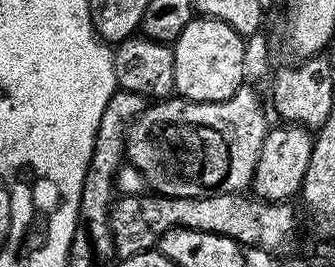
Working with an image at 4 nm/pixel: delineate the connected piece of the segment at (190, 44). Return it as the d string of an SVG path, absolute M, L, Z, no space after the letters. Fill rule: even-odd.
M210 18L191 20L173 41L175 92L193 102L221 102L229 98L245 84L242 74L244 47L244 37L225 22Z

